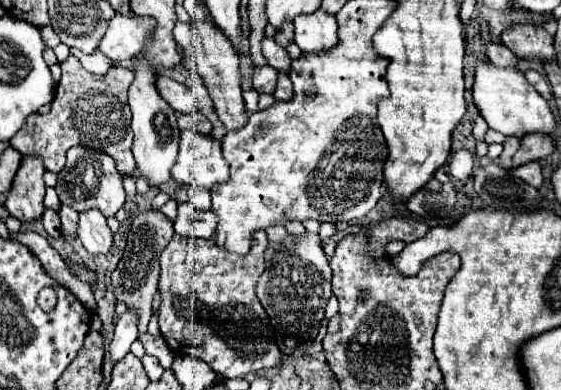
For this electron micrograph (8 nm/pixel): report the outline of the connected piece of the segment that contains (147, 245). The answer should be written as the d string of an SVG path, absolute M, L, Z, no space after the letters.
M148 210L146 214L138 214L132 220L126 252L122 254L116 270L112 272L112 292L114 298L118 302L124 302L134 314L142 312L144 316L146 312L150 312L154 292L158 290L158 276L160 276L158 258L162 254L162 248L166 248L172 236L174 236L172 222L158 210Z

